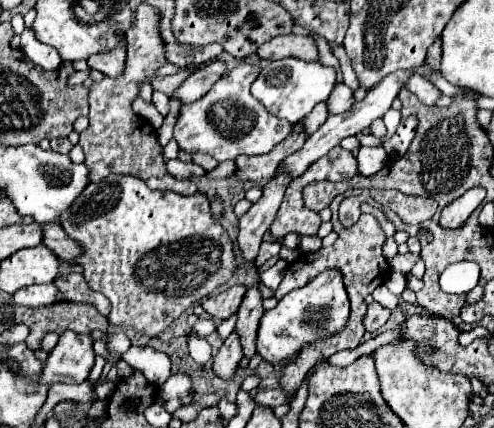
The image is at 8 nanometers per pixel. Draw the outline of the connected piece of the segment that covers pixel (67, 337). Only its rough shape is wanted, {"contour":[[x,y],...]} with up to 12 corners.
{"contour":[[66,331],[44,363],[42,383],[84,383],[90,335]]}

